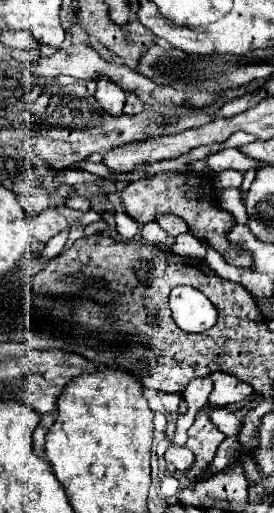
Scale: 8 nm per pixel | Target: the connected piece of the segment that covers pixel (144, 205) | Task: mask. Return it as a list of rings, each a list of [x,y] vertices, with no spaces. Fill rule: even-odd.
[[[158,173],[154,177],[138,179],[122,191],[122,201],[124,201],[126,213],[134,221],[144,225],[144,223],[156,221],[158,215],[174,213],[188,223],[194,237],[198,237],[208,247],[216,249],[224,257],[224,261],[228,261],[234,267],[252,269],[254,267],[252,253],[248,249],[240,247],[238,243],[228,241],[230,229],[236,225],[234,217],[228,211],[220,209],[220,205],[214,201],[214,197],[216,197],[214,177],[212,175],[198,175],[198,173]]]

